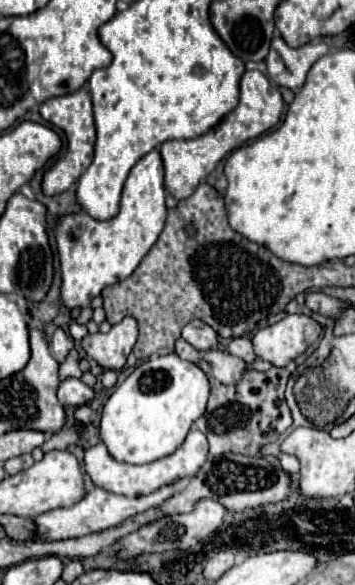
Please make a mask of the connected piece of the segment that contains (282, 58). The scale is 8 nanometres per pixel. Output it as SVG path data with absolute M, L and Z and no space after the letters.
M276 33L270 45L270 53L266 57L268 75L276 85L296 91L304 85L314 61L318 61L326 53L328 45L324 41L306 43L302 47L290 47L280 37L280 33Z

